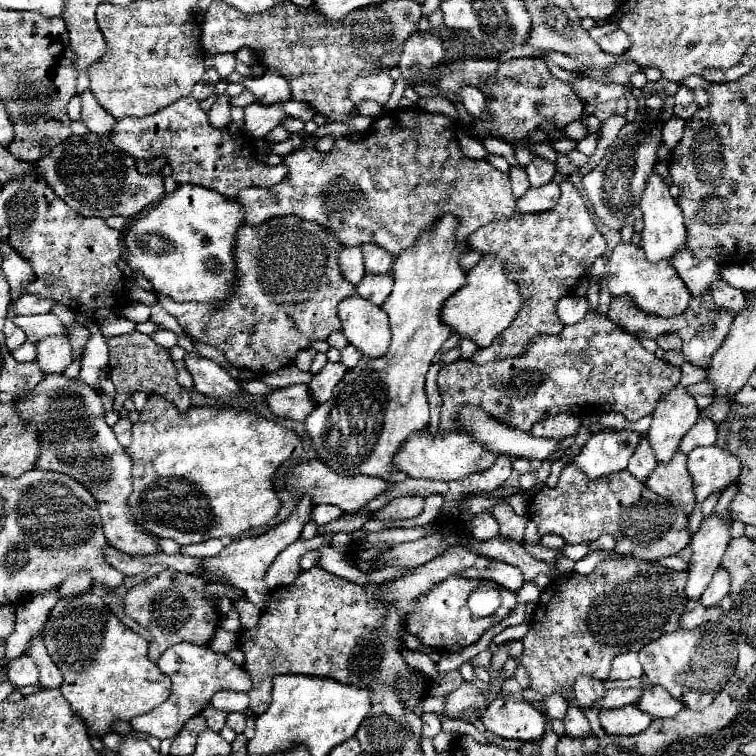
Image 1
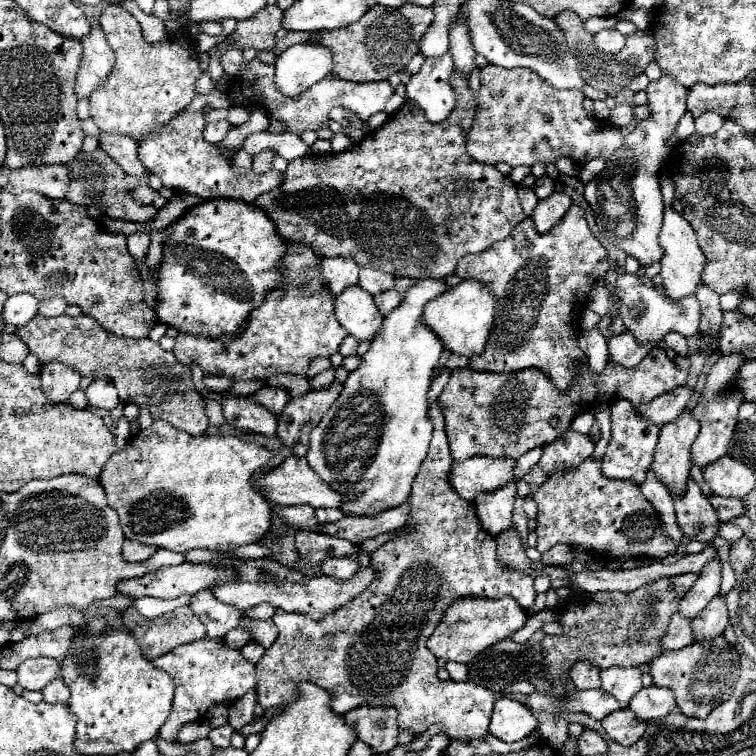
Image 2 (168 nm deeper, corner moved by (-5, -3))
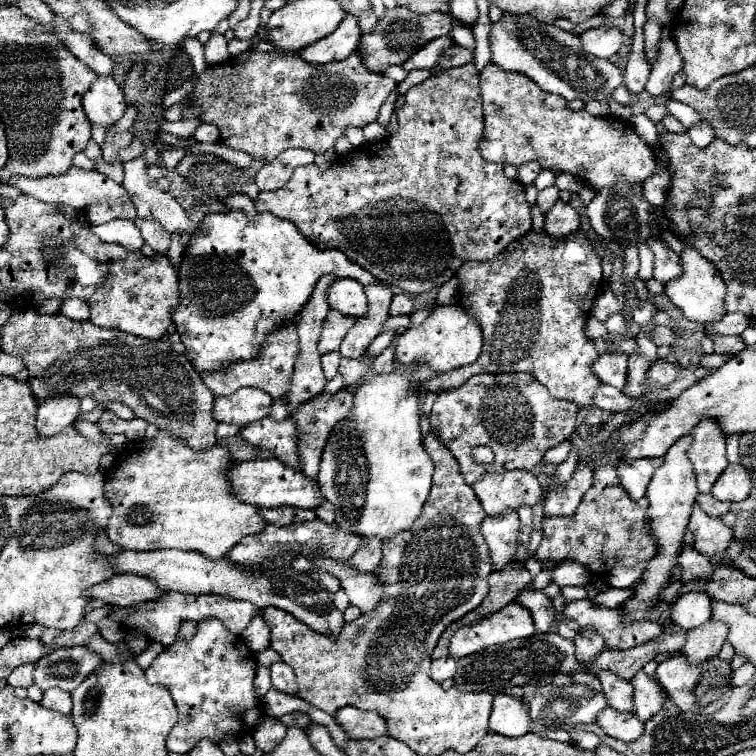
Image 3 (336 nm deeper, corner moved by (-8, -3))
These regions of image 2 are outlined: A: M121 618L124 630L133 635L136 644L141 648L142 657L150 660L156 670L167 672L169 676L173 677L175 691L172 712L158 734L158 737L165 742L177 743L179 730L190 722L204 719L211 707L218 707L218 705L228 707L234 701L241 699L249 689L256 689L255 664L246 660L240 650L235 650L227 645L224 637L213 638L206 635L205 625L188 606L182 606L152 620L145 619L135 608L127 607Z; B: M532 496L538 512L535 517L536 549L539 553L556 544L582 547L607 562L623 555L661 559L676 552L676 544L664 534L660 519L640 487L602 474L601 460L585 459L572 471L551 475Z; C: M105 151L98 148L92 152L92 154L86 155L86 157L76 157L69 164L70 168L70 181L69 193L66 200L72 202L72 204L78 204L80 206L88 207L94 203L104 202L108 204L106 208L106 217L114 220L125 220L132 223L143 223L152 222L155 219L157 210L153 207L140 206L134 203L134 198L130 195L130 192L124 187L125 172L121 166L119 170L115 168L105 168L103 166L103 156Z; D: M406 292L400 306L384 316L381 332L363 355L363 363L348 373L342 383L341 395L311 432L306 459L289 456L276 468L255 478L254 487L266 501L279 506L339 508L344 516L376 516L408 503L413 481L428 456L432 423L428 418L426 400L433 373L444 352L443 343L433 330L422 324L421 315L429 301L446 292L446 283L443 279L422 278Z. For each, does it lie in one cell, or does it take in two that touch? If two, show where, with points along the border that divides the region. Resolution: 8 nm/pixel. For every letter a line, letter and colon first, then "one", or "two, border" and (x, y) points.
A: two, border (206, 635), (195, 641), (177, 646), (151, 661)
B: one
C: one
D: two, border (306, 458), (308, 465), (341, 497), (340, 507)

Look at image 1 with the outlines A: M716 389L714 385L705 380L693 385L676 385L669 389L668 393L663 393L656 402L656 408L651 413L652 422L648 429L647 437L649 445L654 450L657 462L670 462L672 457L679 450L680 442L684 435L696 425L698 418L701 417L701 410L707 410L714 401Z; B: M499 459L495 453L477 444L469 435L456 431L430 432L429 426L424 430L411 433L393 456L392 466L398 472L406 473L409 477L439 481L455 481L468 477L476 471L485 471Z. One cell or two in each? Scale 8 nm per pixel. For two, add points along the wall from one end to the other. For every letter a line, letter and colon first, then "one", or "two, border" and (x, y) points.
A: two, border (686, 386), (686, 390), (701, 409)
B: one

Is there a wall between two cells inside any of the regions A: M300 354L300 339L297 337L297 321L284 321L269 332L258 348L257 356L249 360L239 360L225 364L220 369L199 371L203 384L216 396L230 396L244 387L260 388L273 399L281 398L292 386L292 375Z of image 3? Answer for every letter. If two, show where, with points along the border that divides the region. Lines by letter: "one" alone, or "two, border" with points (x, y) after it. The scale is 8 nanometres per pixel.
A: one

